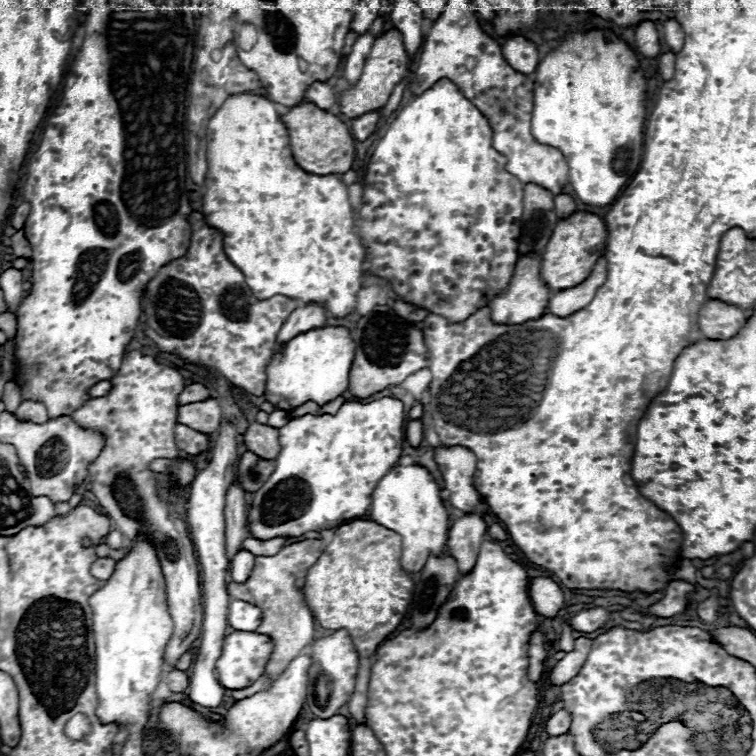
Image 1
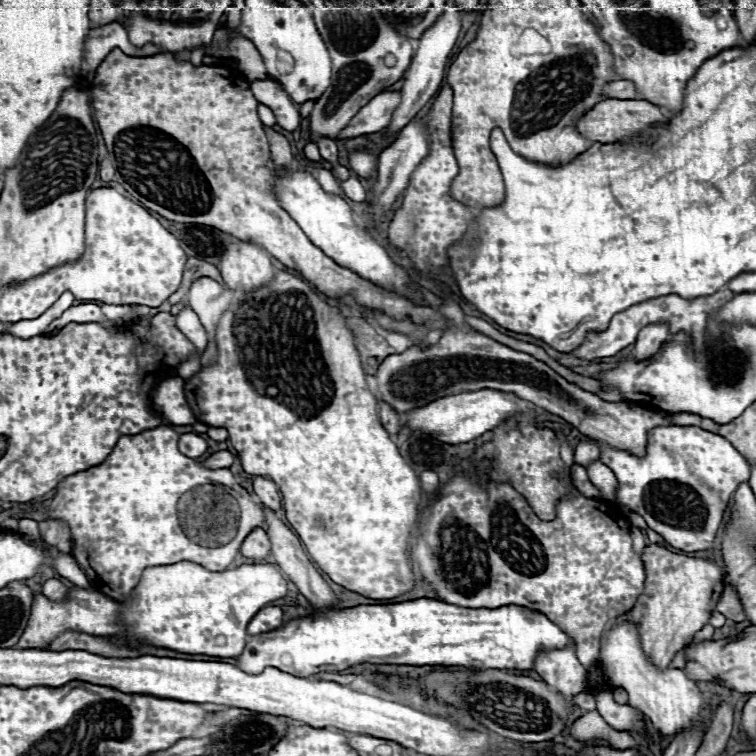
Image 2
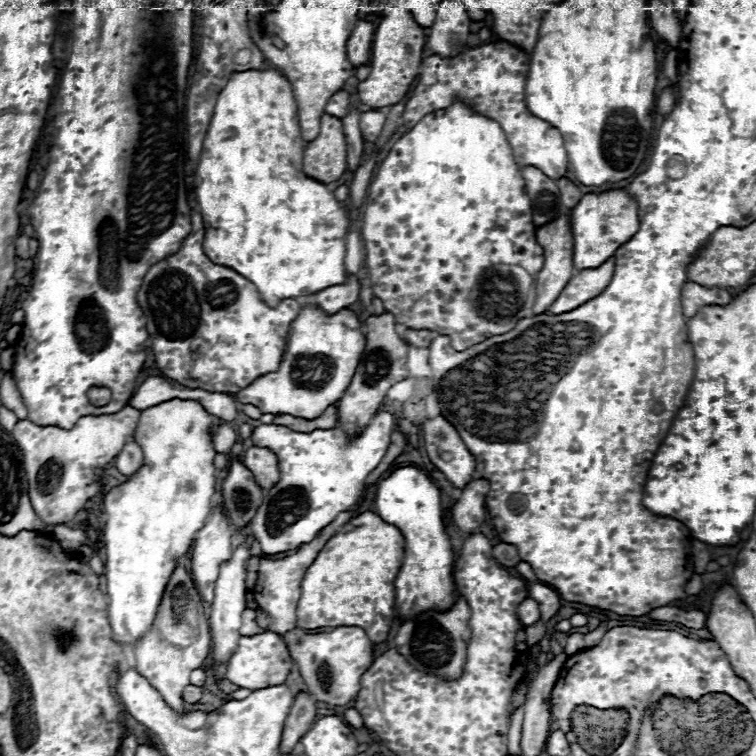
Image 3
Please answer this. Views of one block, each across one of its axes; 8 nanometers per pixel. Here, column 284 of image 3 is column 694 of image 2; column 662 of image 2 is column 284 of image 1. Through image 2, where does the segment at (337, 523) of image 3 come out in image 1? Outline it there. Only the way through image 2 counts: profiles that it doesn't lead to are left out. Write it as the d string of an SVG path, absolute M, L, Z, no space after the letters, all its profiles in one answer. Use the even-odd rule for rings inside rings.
M302 540L290 546L284 546L276 556L256 556L256 564L252 570L252 576L244 584L230 582L228 594L232 598L246 600L258 608L262 608L262 622L258 626L258 634L268 634L274 640L272 656L266 664L266 674L270 676L270 682L276 680L276 676L294 660L304 646L308 646L314 640L314 616L310 608L304 602L302 586L306 578L306 570L320 558L324 548L324 540Z

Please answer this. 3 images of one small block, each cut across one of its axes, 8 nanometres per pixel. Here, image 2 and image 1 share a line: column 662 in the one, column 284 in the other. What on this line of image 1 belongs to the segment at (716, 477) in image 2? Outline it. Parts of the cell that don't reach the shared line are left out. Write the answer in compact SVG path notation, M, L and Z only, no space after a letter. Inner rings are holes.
M380 398L380 400L352 400L346 402L338 414L324 416L300 416L292 418L286 426L278 428L280 454L276 458L276 470L270 480L254 494L254 500L248 508L248 526L254 538L270 540L270 538L296 538L310 530L322 532L342 522L362 516L370 502L372 492L378 480L398 462L402 454L402 426L404 426L404 410L402 402L396 398Z

